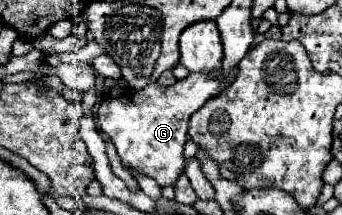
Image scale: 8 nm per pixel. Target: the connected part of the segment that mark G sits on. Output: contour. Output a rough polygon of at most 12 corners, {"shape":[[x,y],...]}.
{"shape":[[221,77],[103,95],[121,165],[175,185],[189,119]]}

